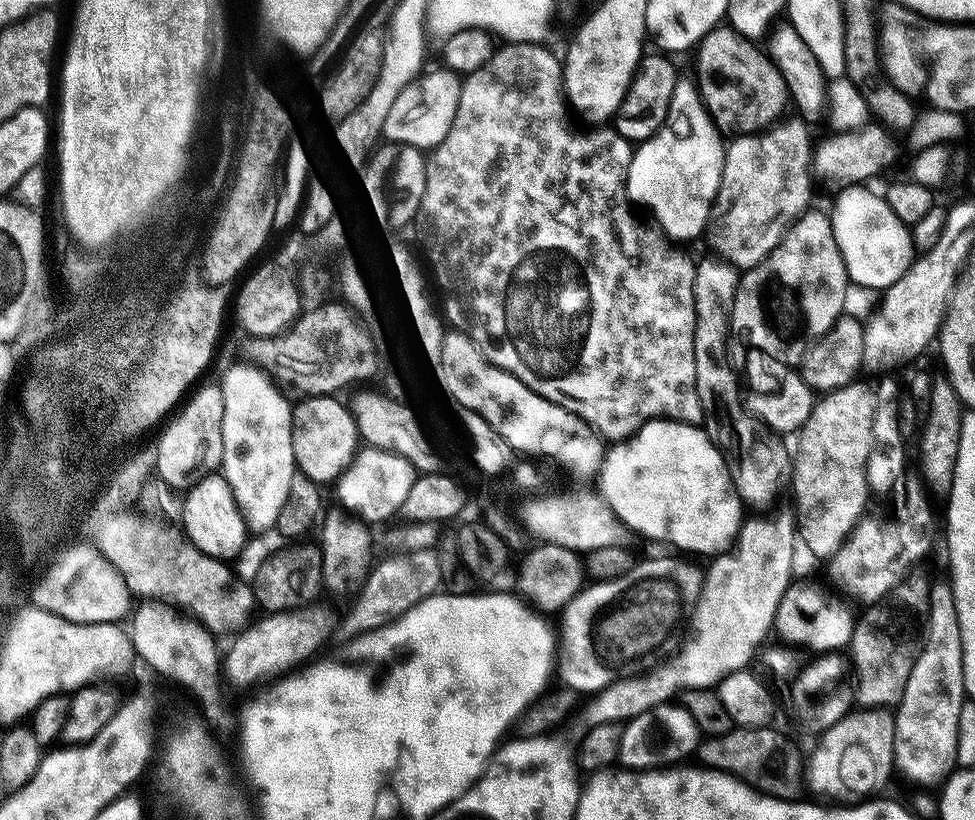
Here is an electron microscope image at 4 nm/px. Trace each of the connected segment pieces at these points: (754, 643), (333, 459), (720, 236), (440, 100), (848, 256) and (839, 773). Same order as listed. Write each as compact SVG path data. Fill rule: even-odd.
M791 511L776 512L772 520L768 516L752 516L741 523L740 533L736 535L736 542L727 554L715 557L716 565L712 573L707 573L704 589L700 595L700 602L694 609L696 629L692 632L692 640L684 644L684 649L668 665L660 668L650 676L638 676L634 680L617 679L615 684L604 688L591 697L590 712L592 720L598 724L611 724L613 722L627 722L633 720L638 714L649 712L659 704L667 704L678 693L686 688L711 689L719 685L732 672L743 672L756 656L756 647L767 638L768 632L773 631L776 623L776 611L782 602L782 594L786 594L788 585L793 583L792 563L796 560L798 549L798 529Z
M333 395L310 396L299 401L292 410L292 454L296 459L296 467L299 475L305 480L312 481L317 486L323 486L336 482L348 465L352 463L354 455L358 451L358 433L356 431L356 420L347 407L336 401Z
M799 118L781 119L770 128L755 134L740 134L733 144L727 145L724 169L721 172L720 189L712 207L711 227L716 227L716 249L726 260L735 264L737 269L747 270L764 261L768 255L769 245L764 245L764 228L780 227L787 229L789 225L809 211L812 200L812 156L814 139L808 131L809 125Z
M438 66L433 72L425 71L415 80L411 80L406 90L402 90L398 98L394 98L394 106L390 106L390 114L386 114L383 139L393 140L396 146L436 149L442 138L446 138L454 122L454 114L458 110L460 101L461 83L461 77L445 66Z
M852 185L841 189L829 220L849 281L853 285L882 292L905 273L914 258L914 247L911 233L893 213L883 195L867 188L865 185Z
M869 709L859 713L861 716L847 714L837 721L836 724L819 733L816 749L808 760L808 765L803 765L802 780L808 783L812 792L820 796L840 796L843 792L849 792L852 798L872 798L888 784L888 779L894 773L894 730L896 729L895 719L884 710Z

